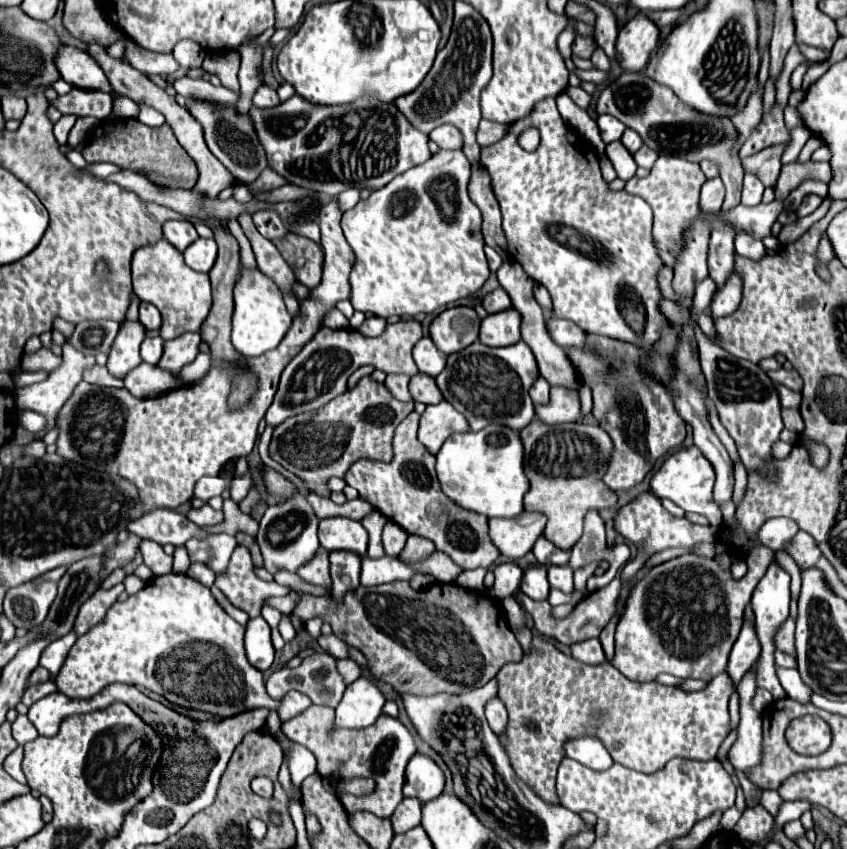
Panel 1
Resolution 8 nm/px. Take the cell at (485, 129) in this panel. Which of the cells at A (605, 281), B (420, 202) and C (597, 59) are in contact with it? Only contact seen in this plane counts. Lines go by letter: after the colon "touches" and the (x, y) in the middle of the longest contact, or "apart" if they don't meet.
A: touches (498, 140)
B: apart
C: apart

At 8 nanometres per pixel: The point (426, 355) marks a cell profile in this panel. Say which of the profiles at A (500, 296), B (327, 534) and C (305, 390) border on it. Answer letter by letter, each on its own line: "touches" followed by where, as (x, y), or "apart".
A: apart
B: apart
C: touches (412, 354)

